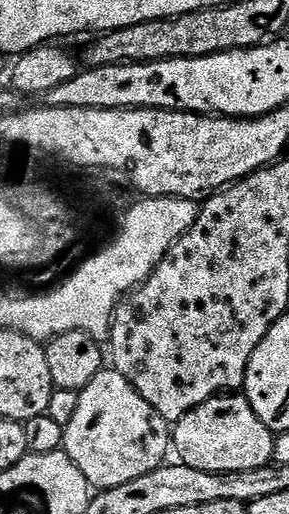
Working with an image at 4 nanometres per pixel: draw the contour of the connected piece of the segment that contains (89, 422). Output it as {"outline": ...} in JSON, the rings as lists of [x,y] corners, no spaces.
{"outline":[[[101,369],[79,395],[74,419],[64,426],[62,449],[93,490],[122,487],[122,483],[130,483],[130,479],[150,475],[150,471],[169,460],[172,445],[169,421],[162,419],[118,370]]]}

